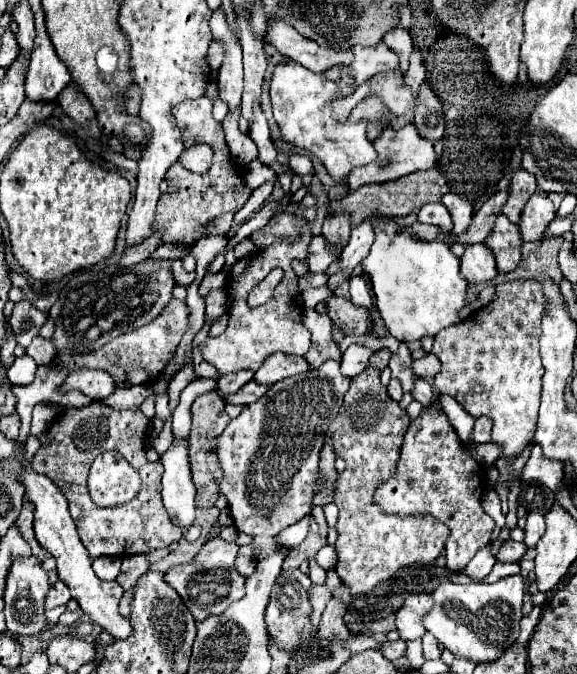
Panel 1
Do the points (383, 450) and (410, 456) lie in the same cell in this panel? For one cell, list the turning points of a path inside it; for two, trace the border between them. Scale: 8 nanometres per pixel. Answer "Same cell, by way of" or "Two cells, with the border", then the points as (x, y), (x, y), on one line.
Two cells, with the border (411, 420), (409, 429), (403, 438), (403, 445), (400, 449), (395, 474), (390, 479), (383, 480), (375, 490), (374, 501), (377, 505)

